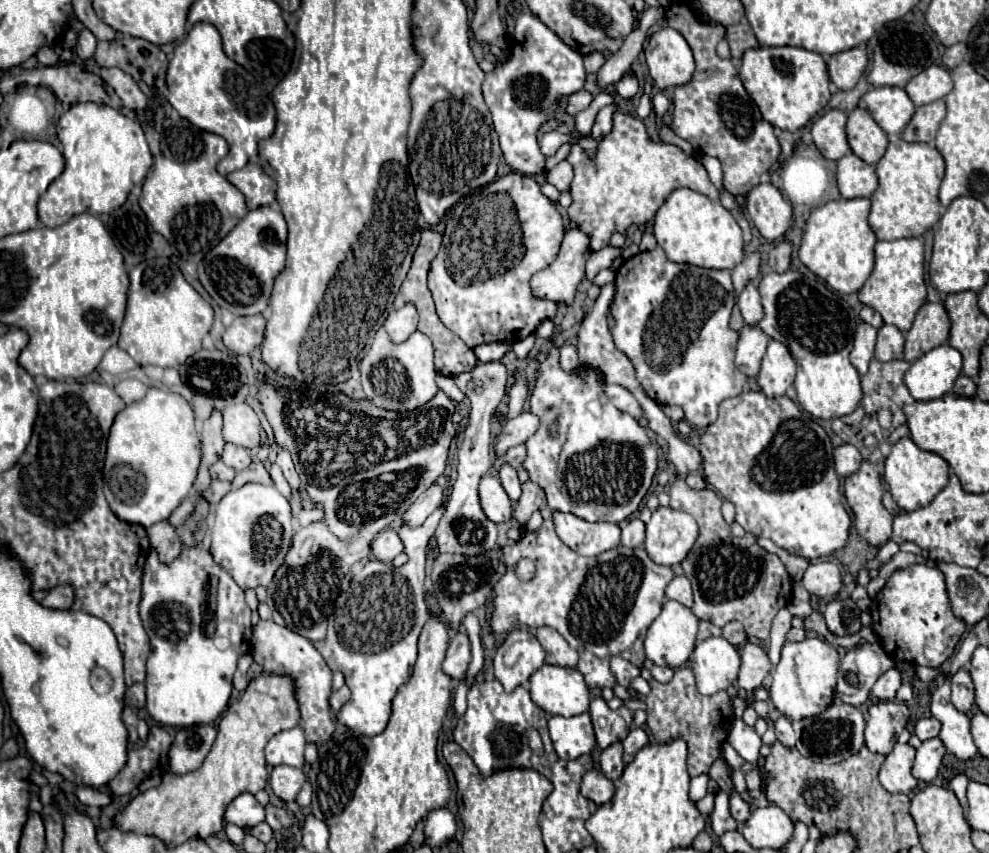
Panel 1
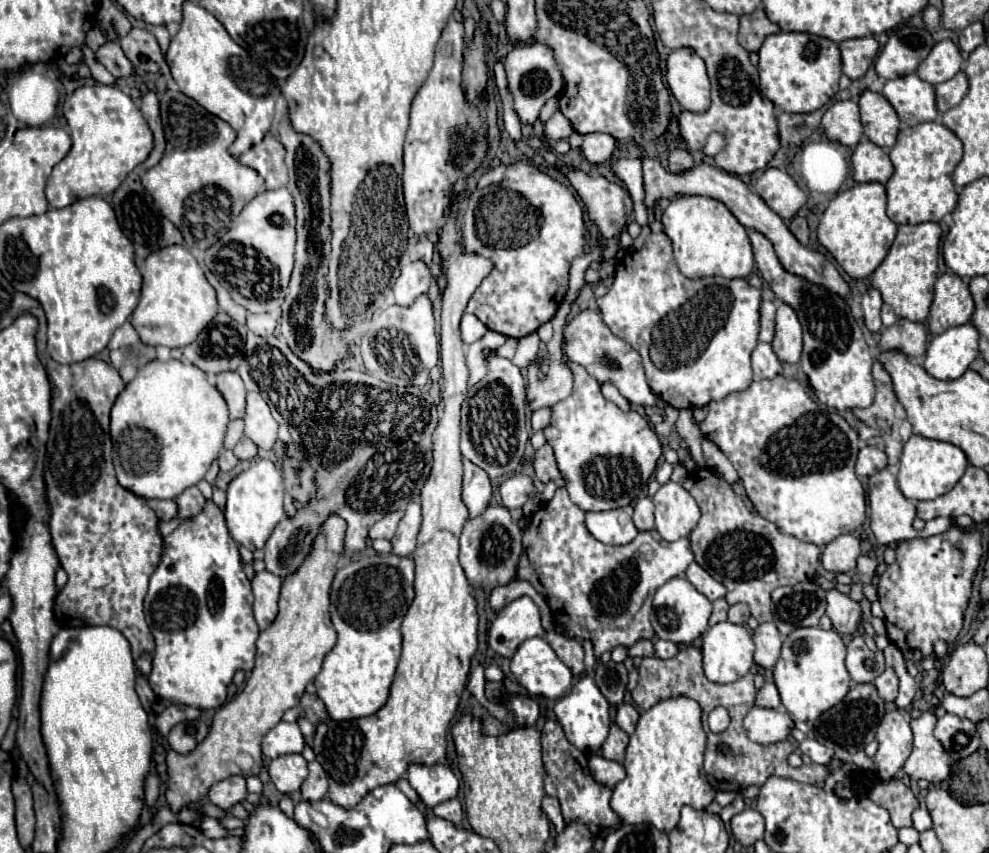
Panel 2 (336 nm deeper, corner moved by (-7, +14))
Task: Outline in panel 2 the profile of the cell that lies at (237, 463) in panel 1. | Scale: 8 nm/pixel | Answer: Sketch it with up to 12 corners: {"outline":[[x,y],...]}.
{"outline":[[241,438],[233,448],[239,460],[253,460],[257,446],[249,438]]}

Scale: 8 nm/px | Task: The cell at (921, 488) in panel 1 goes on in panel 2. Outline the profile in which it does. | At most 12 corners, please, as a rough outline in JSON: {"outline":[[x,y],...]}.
{"outline":[[913,434],[899,462],[909,500],[951,490],[965,468],[961,448]]}

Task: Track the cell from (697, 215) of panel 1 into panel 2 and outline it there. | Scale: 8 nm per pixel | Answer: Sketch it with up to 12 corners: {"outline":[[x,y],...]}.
{"outline":[[669,202],[661,222],[687,278],[747,278],[753,246],[723,202]]}

